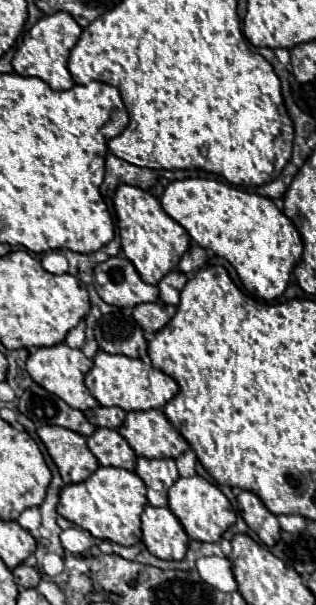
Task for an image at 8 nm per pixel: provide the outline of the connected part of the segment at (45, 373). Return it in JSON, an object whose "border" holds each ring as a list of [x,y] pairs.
{"border":[[[58,343],[52,347],[38,347],[34,353],[30,353],[26,361],[26,371],[38,385],[42,385],[46,391],[58,395],[70,407],[80,411],[98,407],[98,401],[90,395],[90,391],[84,385],[84,375],[90,371],[90,367],[92,367],[92,361],[80,349],[72,349],[66,343]]]}

